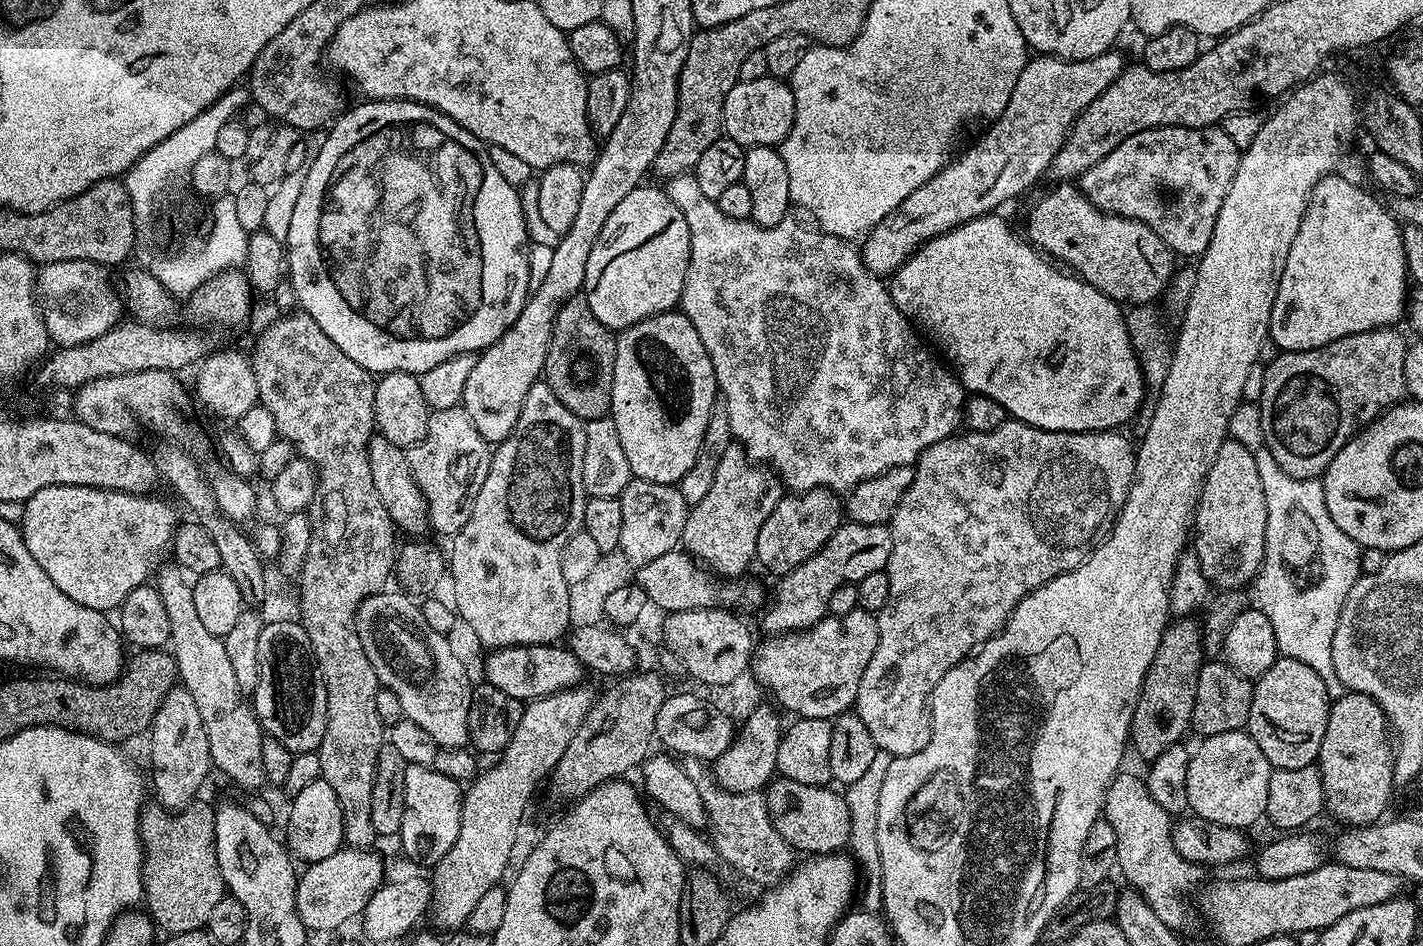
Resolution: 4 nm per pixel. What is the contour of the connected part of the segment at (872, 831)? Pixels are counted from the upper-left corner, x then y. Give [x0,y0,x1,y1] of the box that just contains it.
[844,749,894,913]

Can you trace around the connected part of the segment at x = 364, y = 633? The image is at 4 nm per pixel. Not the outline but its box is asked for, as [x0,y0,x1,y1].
[356,590,473,749]

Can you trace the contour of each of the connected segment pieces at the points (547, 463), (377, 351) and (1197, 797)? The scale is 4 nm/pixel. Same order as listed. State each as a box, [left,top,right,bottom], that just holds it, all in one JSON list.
[[450,382,586,650],[286,99,530,374],[1186,730,1274,830]]

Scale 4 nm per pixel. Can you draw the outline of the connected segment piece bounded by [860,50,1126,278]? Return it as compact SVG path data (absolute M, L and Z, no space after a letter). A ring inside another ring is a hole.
M1117 50L1103 52L1100 56L1085 60L1063 60L1060 56L1036 54L1028 61L1028 65L1018 74L1018 82L1014 85L1014 94L1010 94L1010 102L1006 102L1006 110L991 121L988 133L973 148L968 148L957 160L949 159L940 171L933 174L902 206L890 210L874 230L863 237L860 257L864 259L866 270L881 278L891 277L912 256L913 252L931 240L940 236L967 220L979 216L987 216L1000 210L1011 196L1020 196L1043 172L1047 173L1058 150L1064 145L1064 139L1072 128L1072 123L1084 113L1109 86L1124 72L1126 61Z

